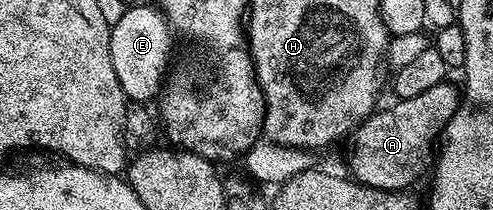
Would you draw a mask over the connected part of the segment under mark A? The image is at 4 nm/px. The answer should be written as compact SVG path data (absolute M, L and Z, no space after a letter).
M451 82L433 86L415 98L396 100L389 108L381 107L367 116L351 133L352 149L346 157L351 179L374 190L404 192L434 164L434 145L460 105L461 93Z

